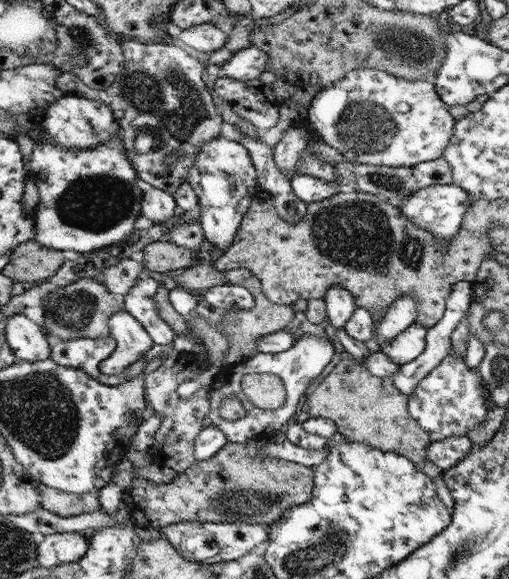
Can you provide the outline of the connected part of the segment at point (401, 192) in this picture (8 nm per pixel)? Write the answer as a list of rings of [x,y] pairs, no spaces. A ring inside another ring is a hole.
[[[443,158],[417,163],[412,167],[388,167],[368,164],[353,165],[353,163],[347,163],[347,161],[339,161],[336,164],[336,169],[337,176],[341,177],[343,187],[348,188],[348,190],[367,192],[383,197],[395,205],[399,204],[400,199],[409,197],[414,191],[419,191],[429,186],[451,184],[453,182],[451,165]]]

